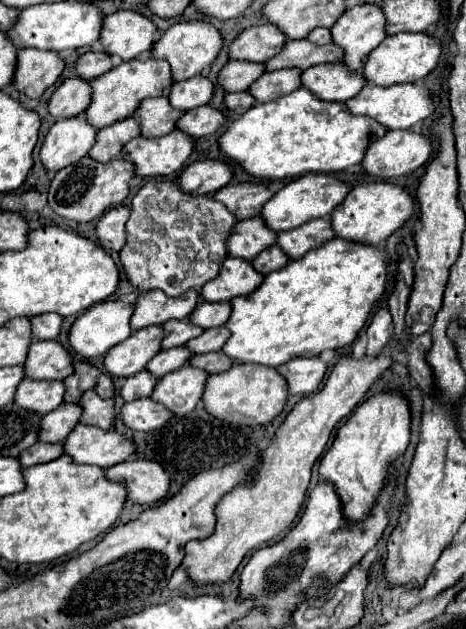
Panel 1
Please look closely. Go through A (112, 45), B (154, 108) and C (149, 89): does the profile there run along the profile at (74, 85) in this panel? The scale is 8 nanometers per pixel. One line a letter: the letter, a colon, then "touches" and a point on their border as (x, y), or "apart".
A: apart
B: apart
C: touches (91, 97)

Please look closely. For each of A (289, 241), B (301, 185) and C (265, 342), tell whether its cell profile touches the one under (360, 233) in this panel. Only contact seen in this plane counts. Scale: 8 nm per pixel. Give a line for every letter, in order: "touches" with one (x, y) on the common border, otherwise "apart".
A: touches (332, 227)
B: touches (341, 203)
C: touches (358, 242)

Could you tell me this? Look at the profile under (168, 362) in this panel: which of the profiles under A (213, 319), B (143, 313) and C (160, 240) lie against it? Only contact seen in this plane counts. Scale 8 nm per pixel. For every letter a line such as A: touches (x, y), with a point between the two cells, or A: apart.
A: apart
B: apart
C: apart

